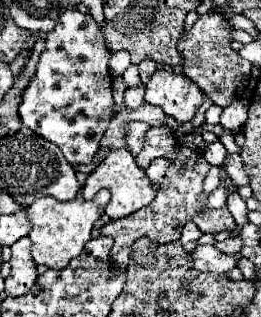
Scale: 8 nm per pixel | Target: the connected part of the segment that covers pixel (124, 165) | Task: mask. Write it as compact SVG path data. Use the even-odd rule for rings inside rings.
M116 149L116 151L110 151L104 157L104 161L98 165L98 169L88 175L86 185L82 189L82 197L94 199L94 195L104 187L110 189L110 193L112 193L112 199L106 207L106 215L110 215L112 219L128 217L128 215L136 213L138 209L142 209L144 205L150 205L150 201L156 197L156 189L152 187L146 171L136 165L136 161L134 161L134 157L130 155L128 149Z

